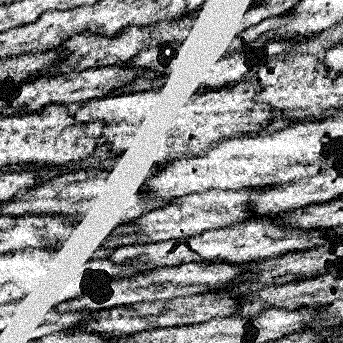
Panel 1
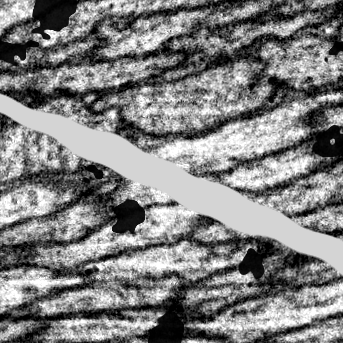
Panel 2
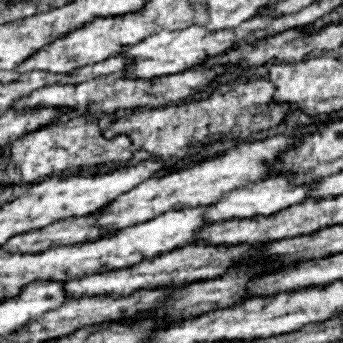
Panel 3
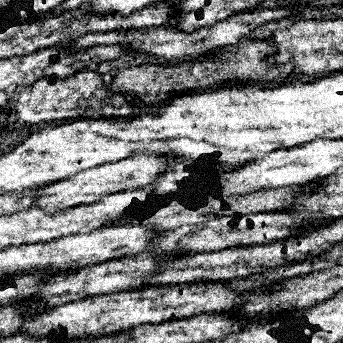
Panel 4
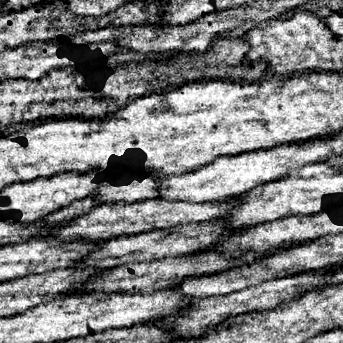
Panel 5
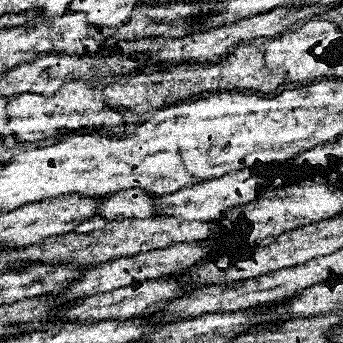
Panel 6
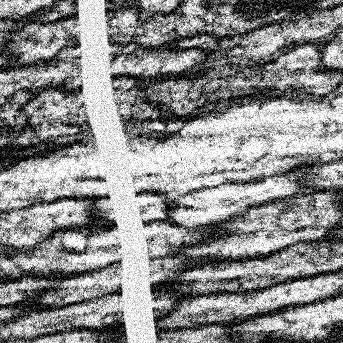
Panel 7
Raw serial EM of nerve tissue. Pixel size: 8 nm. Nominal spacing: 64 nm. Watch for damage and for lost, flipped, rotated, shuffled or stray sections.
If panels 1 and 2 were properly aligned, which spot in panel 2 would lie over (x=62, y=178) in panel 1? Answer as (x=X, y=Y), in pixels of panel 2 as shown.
(x=67, y=199)

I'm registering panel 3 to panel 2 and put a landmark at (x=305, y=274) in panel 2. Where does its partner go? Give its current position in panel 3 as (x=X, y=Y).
(x=331, y=266)

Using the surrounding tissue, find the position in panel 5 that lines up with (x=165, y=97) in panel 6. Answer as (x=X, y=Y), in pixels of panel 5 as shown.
(x=150, y=81)

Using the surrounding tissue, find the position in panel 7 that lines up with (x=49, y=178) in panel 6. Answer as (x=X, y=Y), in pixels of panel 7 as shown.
(x=61, y=178)

